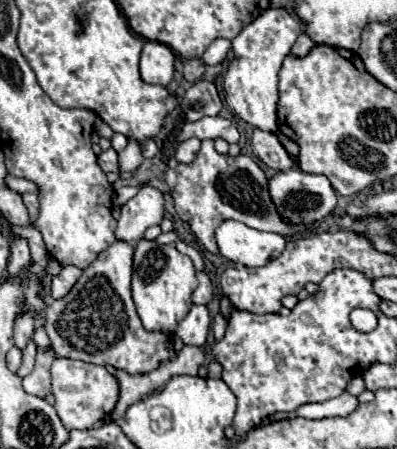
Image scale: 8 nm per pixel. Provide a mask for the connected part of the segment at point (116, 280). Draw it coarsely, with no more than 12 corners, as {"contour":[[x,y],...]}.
{"contour":[[108,246],[46,308],[56,356],[128,374],[174,360],[130,294],[134,248]]}

